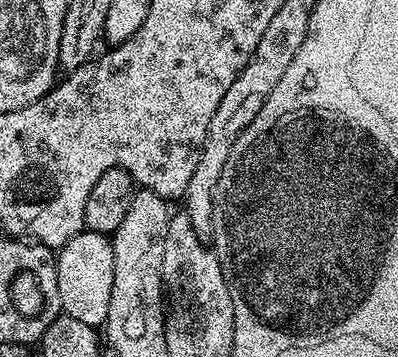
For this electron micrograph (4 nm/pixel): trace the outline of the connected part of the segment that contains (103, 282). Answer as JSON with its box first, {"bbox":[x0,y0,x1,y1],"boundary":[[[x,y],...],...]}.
{"bbox":[55,230,113,329],"boundary":[[[86,230],[58,249],[55,261],[57,294],[62,315],[77,318],[85,326],[98,329],[106,325],[109,314],[109,298],[113,294],[113,246],[102,232]]]}

